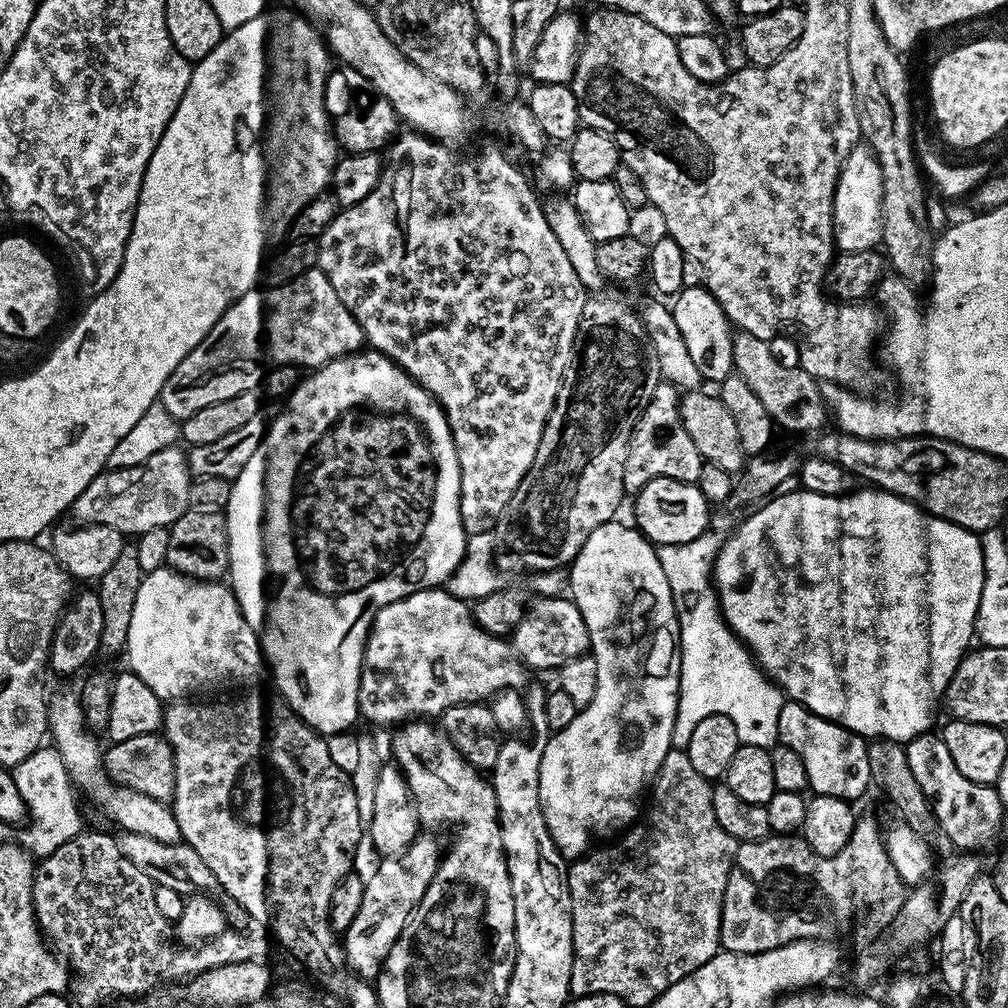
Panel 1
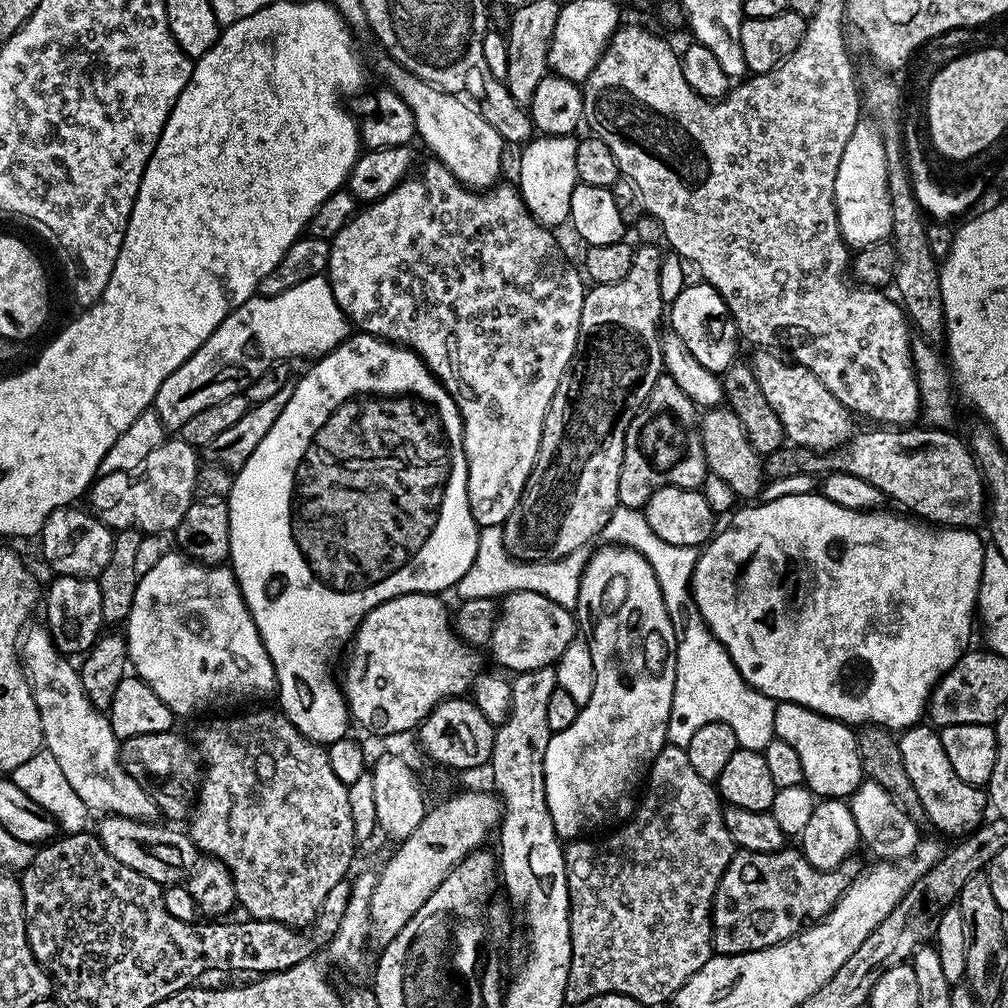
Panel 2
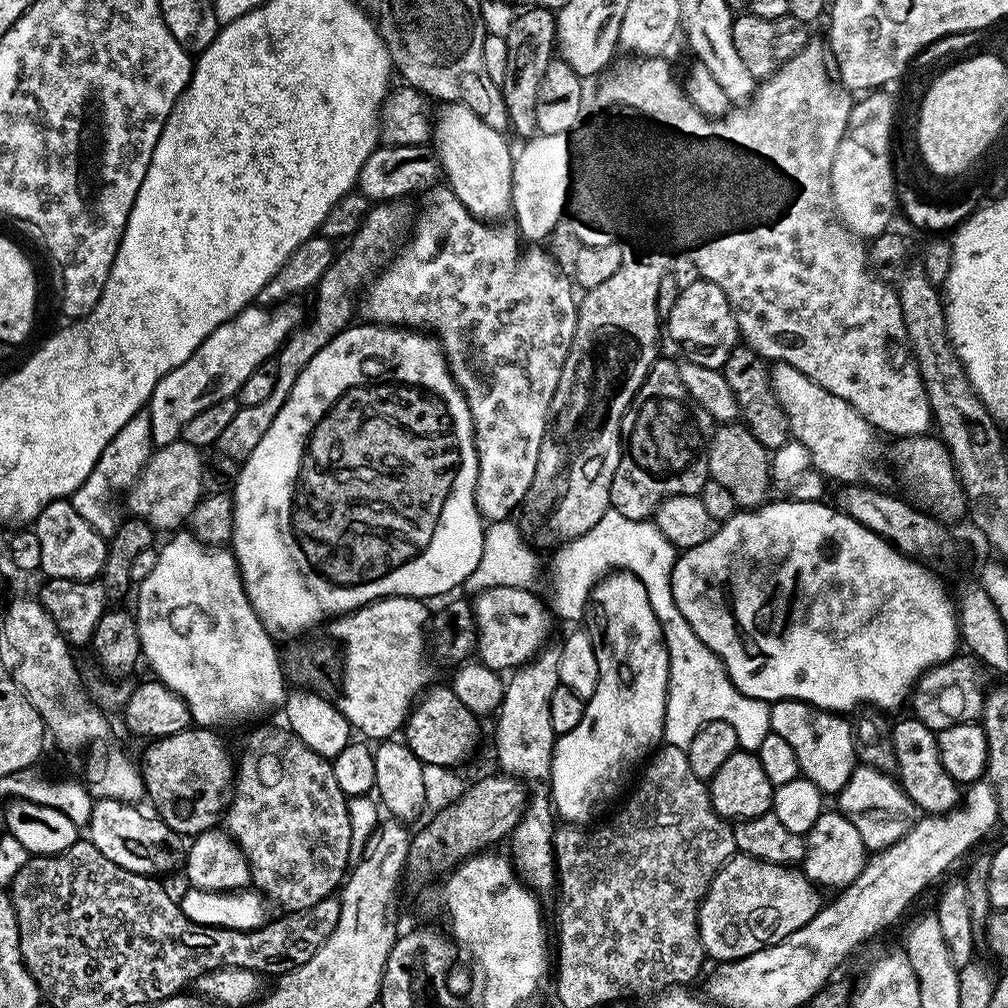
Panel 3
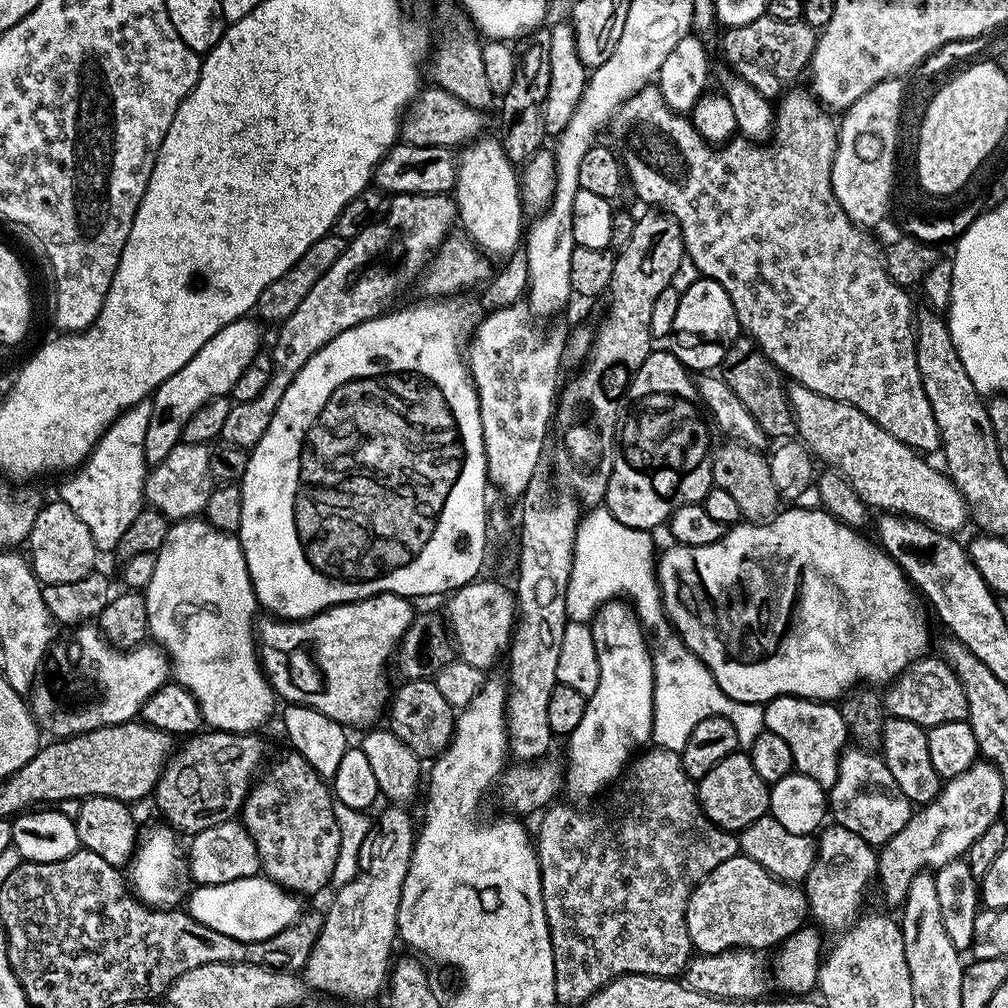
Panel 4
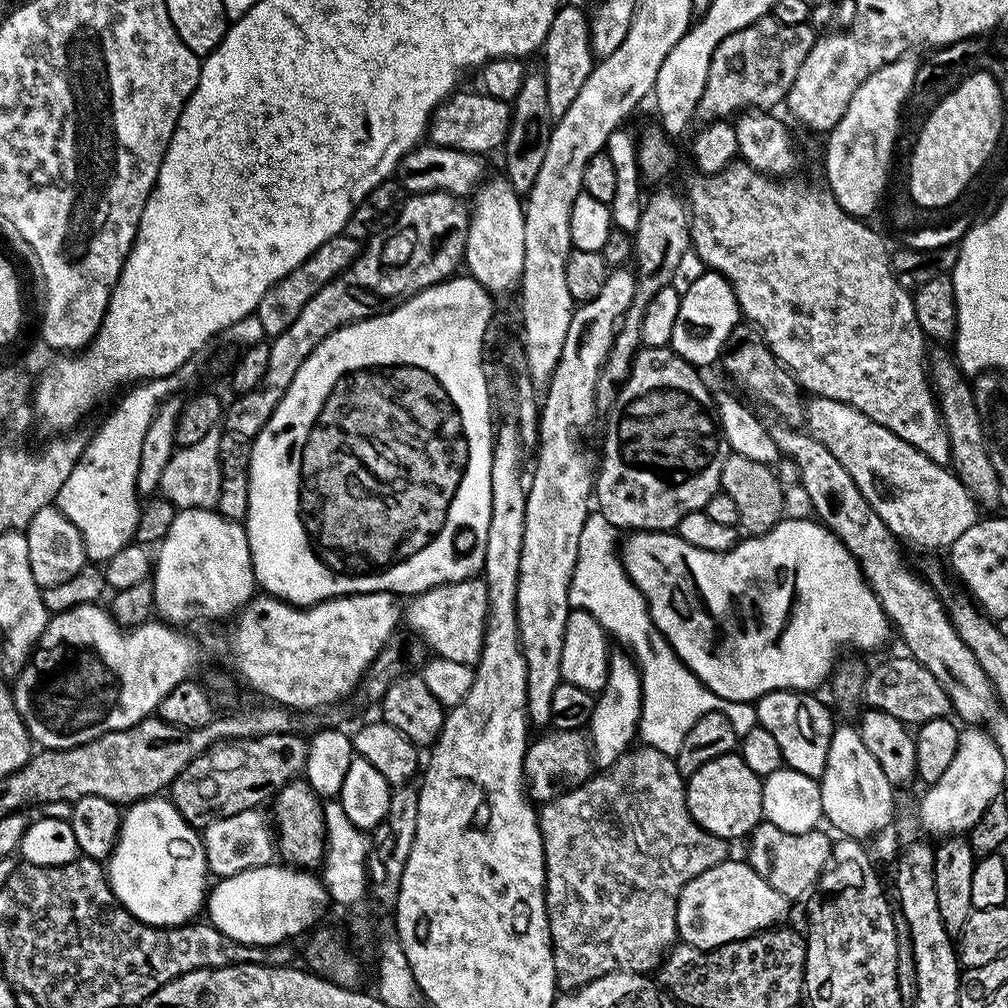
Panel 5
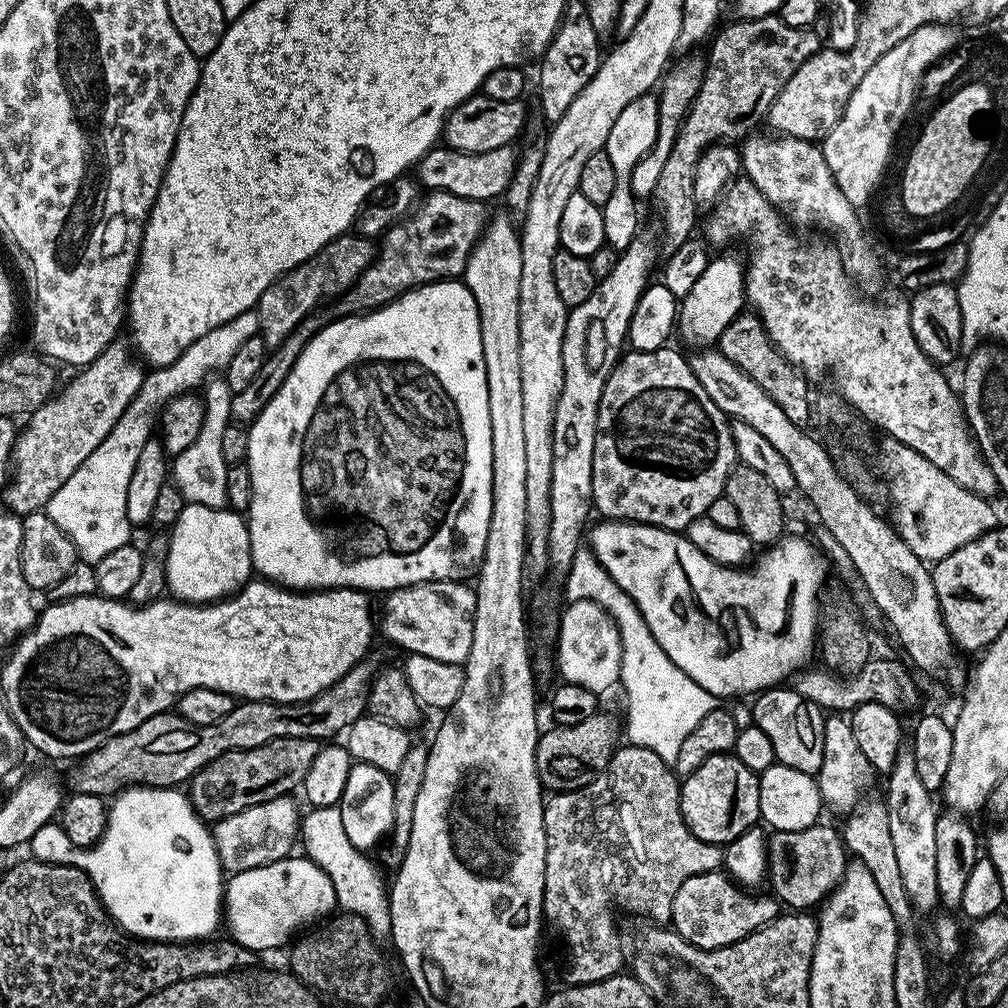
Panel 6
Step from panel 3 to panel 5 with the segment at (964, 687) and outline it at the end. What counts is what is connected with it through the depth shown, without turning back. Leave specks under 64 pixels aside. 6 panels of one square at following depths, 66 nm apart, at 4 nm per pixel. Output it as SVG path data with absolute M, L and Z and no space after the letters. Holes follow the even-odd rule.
M901 654L897 660L888 660L869 671L862 700L869 709L894 714L894 718L909 726L943 720L952 712L952 700L942 682L938 682L938 678L934 678L934 674L926 670L926 666L907 654Z

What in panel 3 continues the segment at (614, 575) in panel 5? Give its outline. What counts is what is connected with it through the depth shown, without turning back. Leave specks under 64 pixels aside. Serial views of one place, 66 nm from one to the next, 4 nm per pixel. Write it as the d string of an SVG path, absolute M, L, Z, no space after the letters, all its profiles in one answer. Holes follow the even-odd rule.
M609 510L606 514L602 514L602 518L595 526L586 530L586 534L561 543L559 548L556 557L552 560L552 598L556 606L555 615L557 617L560 615L564 620L583 621L586 616L588 597L591 596L596 584L610 572L617 570L633 572L646 586L650 604L662 626L664 645L668 651L668 697L664 715L664 740L686 750L690 746L694 734L698 734L700 727L721 720L730 722L730 726L734 726L734 734L738 734L738 742L743 751L757 753L762 742L772 730L770 726L772 709L769 701L743 696L728 677L723 662L713 654L710 646L706 646L702 642L702 638L698 638L698 634L694 634L690 622L686 622L686 618L682 616L682 610L678 610L672 597L672 572L675 570L678 549L675 544L664 537L662 530L657 528L651 519L635 520Z

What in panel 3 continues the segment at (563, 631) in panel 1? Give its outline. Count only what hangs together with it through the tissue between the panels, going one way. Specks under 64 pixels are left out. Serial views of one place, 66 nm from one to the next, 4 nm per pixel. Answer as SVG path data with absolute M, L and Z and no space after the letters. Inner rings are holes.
M498 586L488 588L475 597L478 660L495 672L503 673L504 668L515 670L521 664L527 664L549 643L548 631L552 628L553 617L550 612L548 617L543 602L528 591L532 590L524 586Z

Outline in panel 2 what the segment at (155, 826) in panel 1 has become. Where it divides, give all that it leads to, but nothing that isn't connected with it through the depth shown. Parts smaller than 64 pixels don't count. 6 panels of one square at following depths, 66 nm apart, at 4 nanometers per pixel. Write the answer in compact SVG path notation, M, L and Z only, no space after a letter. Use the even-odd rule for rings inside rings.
M47 627L31 628L23 633L18 652L42 718L43 747L54 754L71 789L93 813L155 821L158 816L156 804L148 791L137 780L130 778L120 765L121 741L116 739L107 715L86 698L77 665L56 649Z

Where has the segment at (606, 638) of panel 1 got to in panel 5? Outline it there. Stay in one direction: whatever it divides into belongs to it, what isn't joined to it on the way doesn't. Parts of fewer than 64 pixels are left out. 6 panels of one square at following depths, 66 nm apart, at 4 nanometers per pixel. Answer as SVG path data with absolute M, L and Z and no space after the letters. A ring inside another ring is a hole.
M613 651L608 657L608 677L604 689L596 696L596 705L592 721L587 731L590 733L590 747L593 761L600 762L604 752L608 758L621 756L633 747L640 727L640 707L642 706L642 690L640 689L640 674L635 660L627 651ZM633 739L633 740L632 740ZM604 740L608 745L604 748Z

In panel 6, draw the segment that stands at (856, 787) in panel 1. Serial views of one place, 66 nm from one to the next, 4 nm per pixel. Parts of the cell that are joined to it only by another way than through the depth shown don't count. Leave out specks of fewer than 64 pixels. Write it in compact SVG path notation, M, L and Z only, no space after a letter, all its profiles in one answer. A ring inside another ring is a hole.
M788 686L763 689L751 701L754 724L770 738L779 763L815 777L822 766L825 713L818 705L802 698L802 694L798 694L791 687L784 687Z

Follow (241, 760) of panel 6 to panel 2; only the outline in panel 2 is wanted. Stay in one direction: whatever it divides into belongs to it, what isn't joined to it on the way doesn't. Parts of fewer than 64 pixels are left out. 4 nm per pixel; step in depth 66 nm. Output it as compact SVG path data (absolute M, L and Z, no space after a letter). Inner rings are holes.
M173 730L162 734L138 734L120 745L120 765L126 774L130 774L130 778L137 780L148 791L159 815L165 816L168 822L189 819L198 796L198 781L202 776L193 745L189 741L188 745L178 732Z

